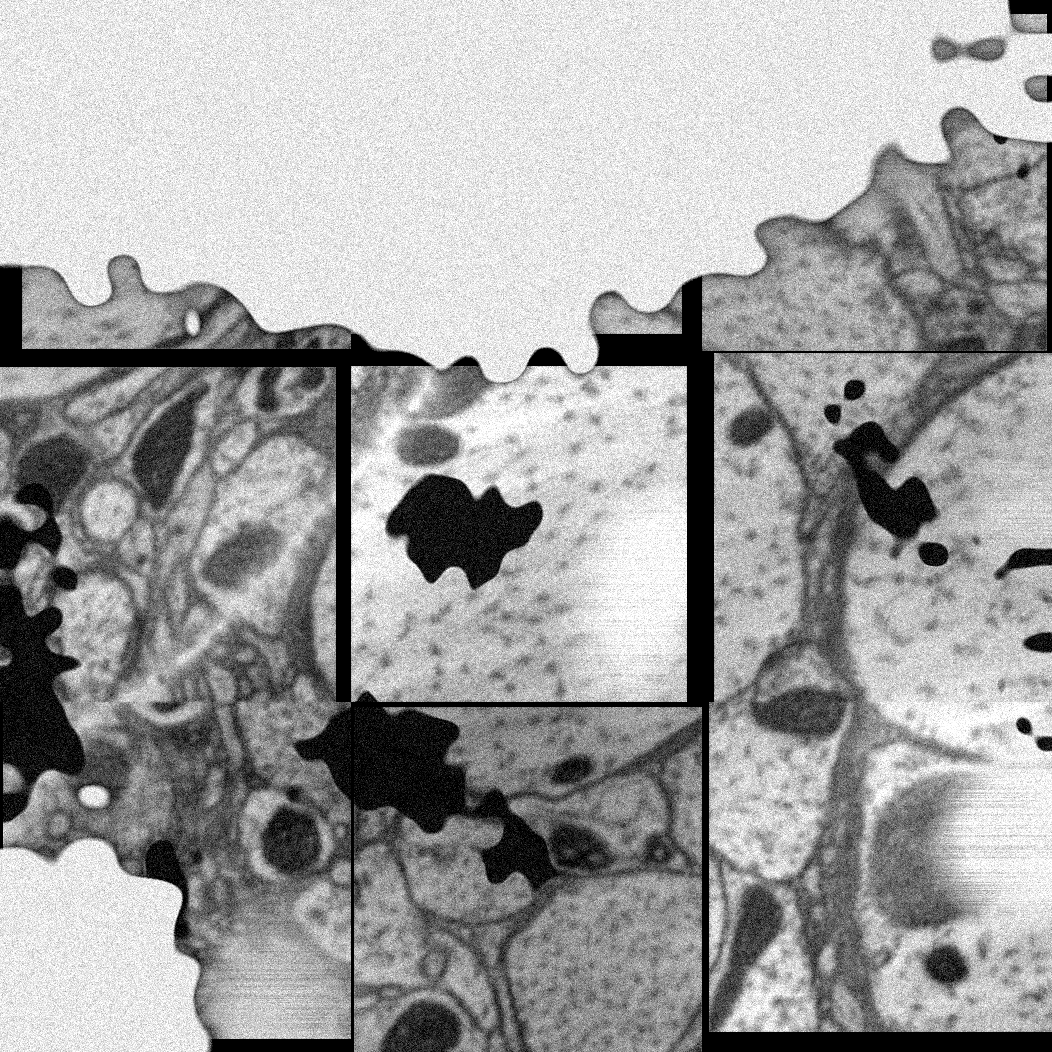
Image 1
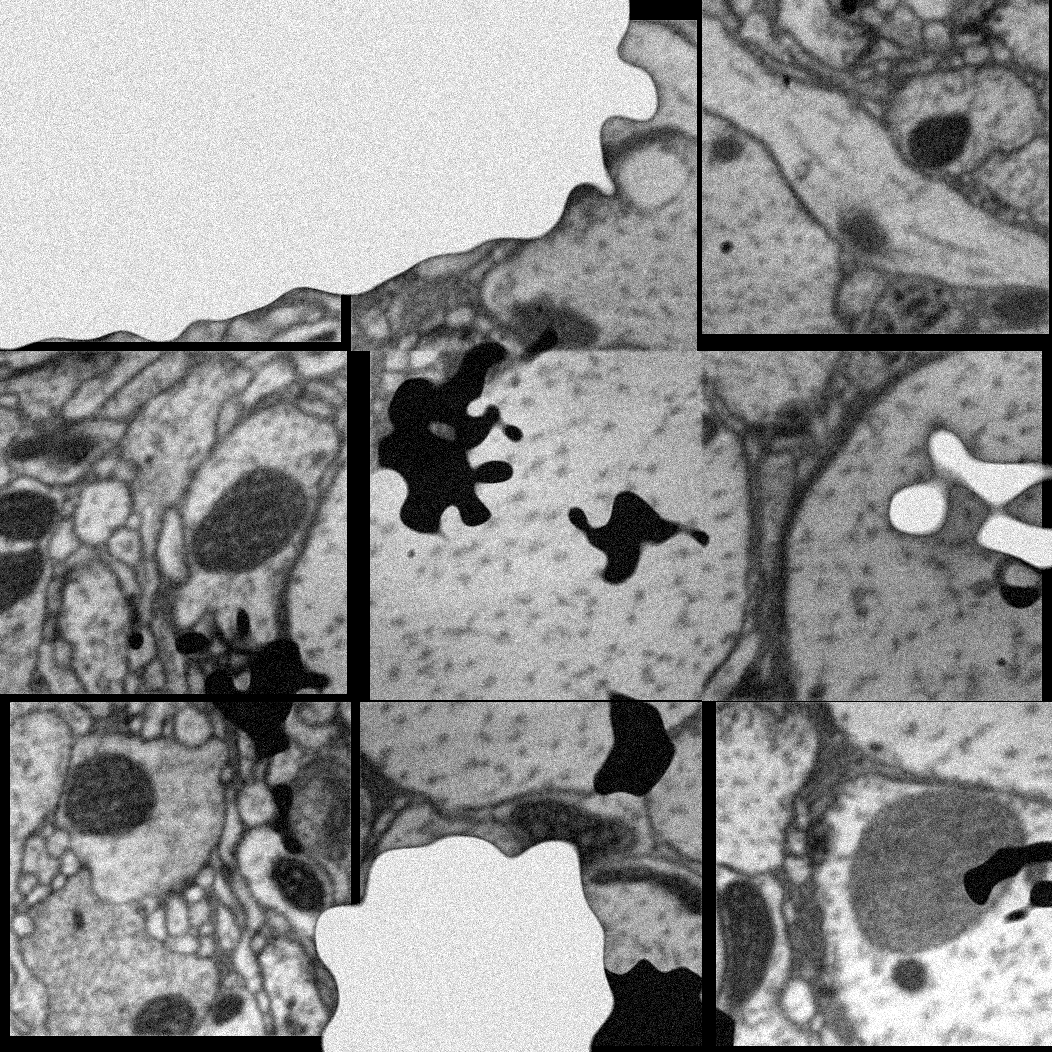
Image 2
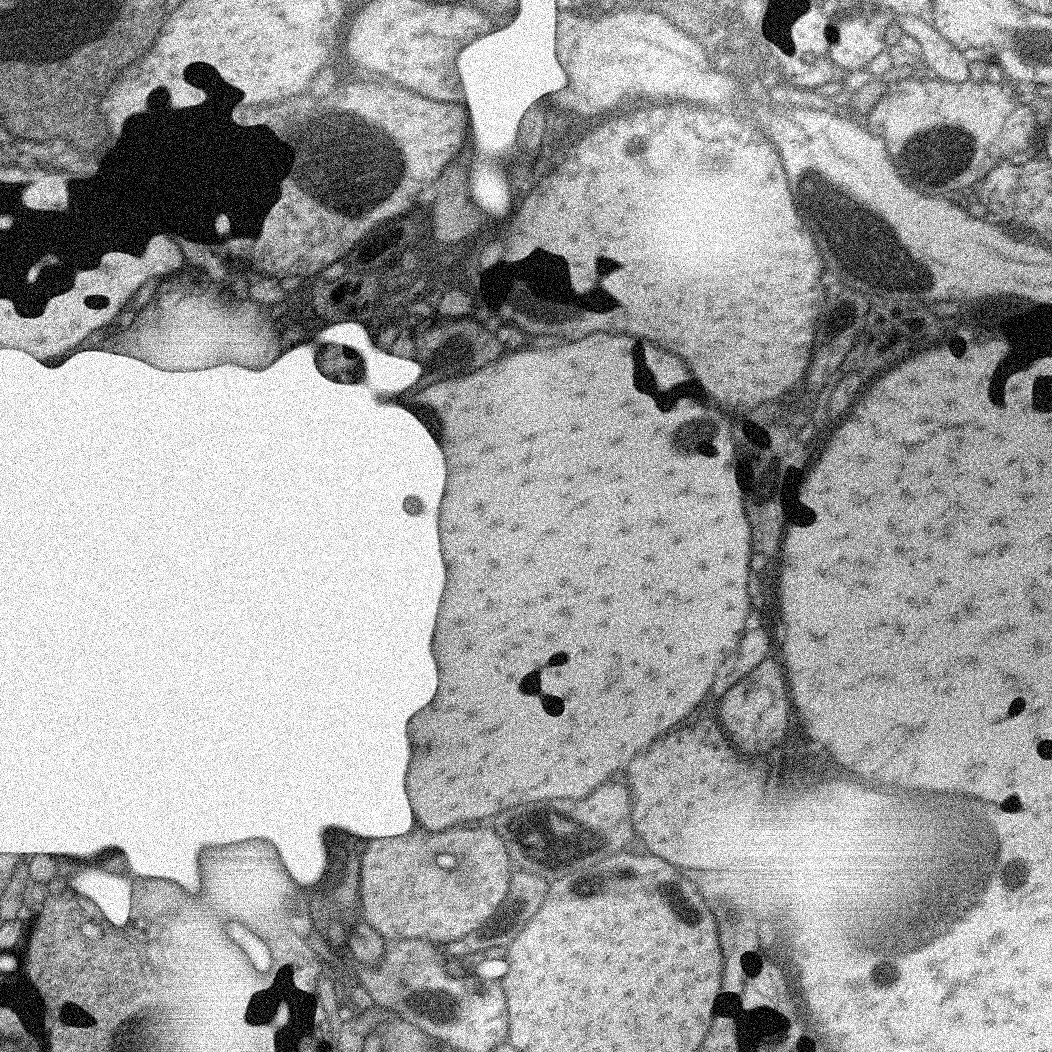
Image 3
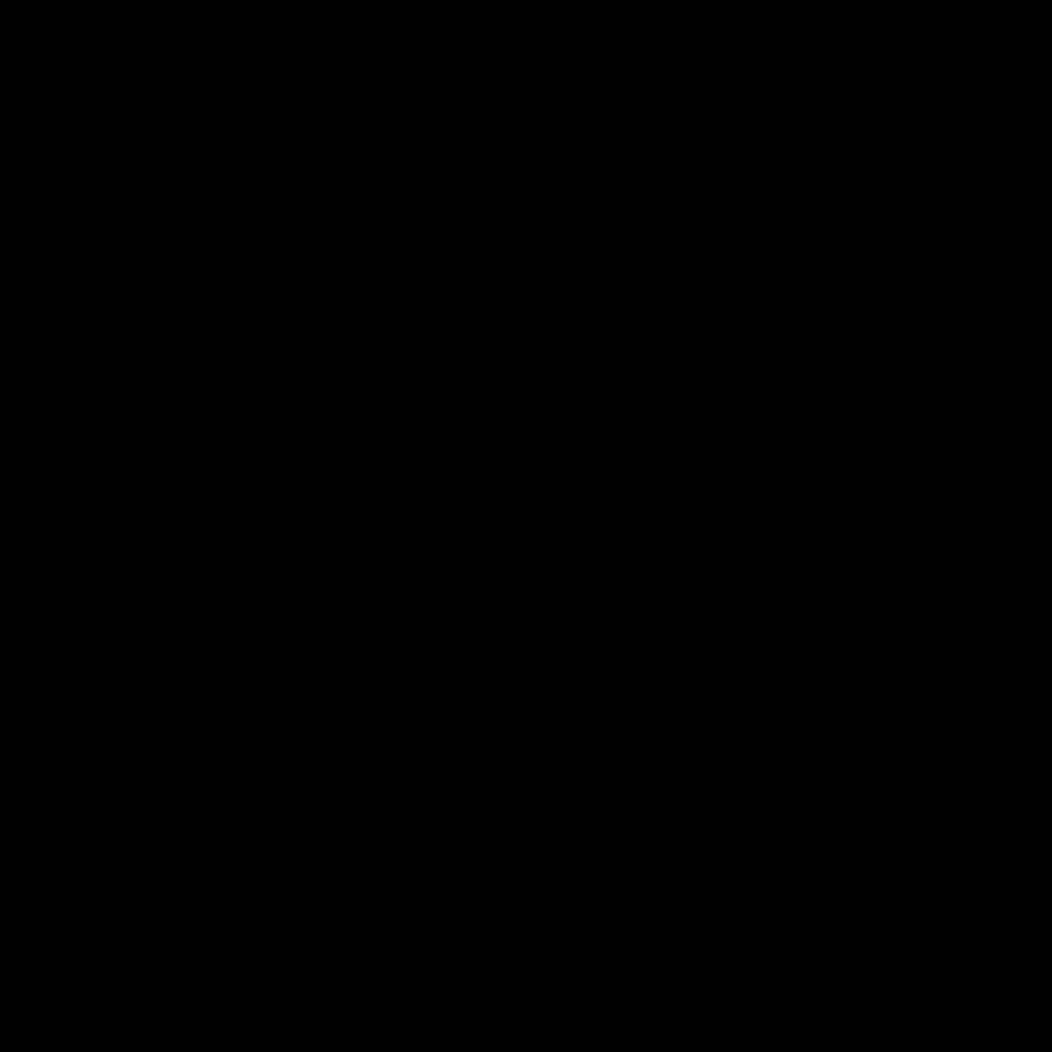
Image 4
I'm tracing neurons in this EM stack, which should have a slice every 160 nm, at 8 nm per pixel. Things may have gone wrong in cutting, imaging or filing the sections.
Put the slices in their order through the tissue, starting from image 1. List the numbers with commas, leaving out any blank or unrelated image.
1, 2, 3

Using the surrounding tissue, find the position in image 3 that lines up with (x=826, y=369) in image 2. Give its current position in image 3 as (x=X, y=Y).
(x=837, y=370)

